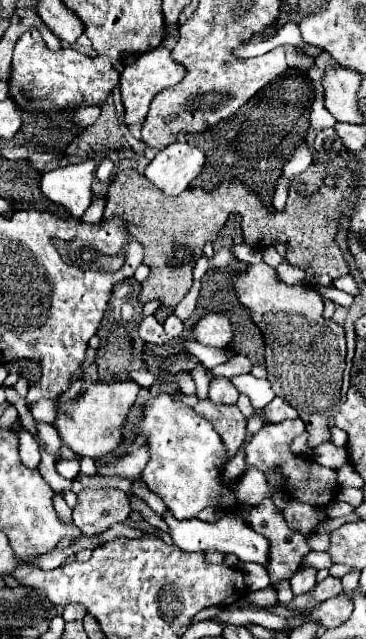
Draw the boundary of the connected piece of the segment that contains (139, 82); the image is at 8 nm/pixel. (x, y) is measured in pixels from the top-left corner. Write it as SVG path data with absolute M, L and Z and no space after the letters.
M155 48L151 52L141 54L141 58L133 66L127 66L121 74L119 92L121 92L121 102L125 108L123 122L129 126L143 122L149 112L149 104L151 104L153 96L157 92L161 92L163 88L169 88L169 84L179 82L181 78L183 78L183 68L177 62L171 62L171 54L167 48Z

